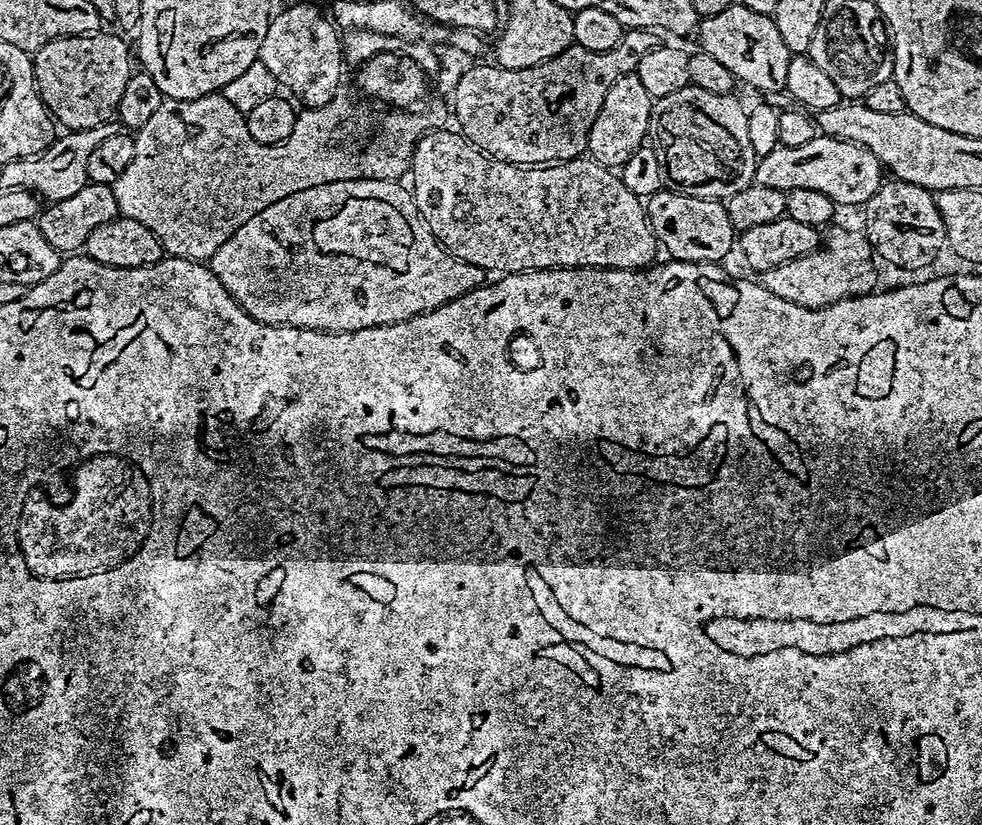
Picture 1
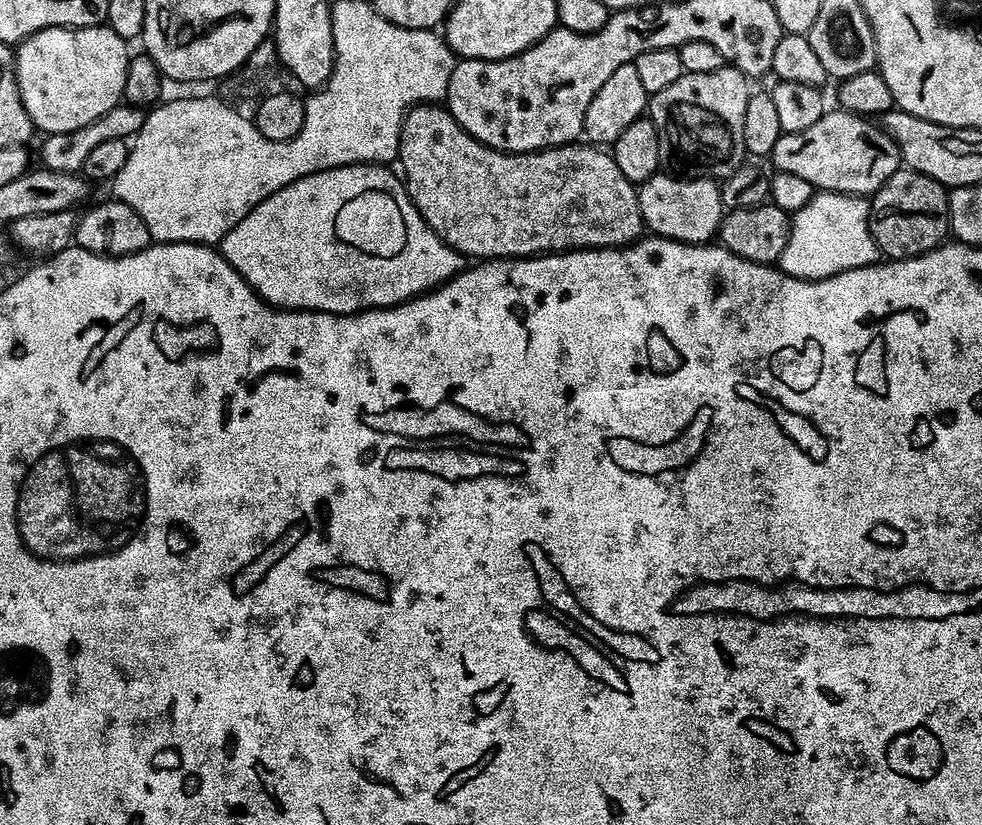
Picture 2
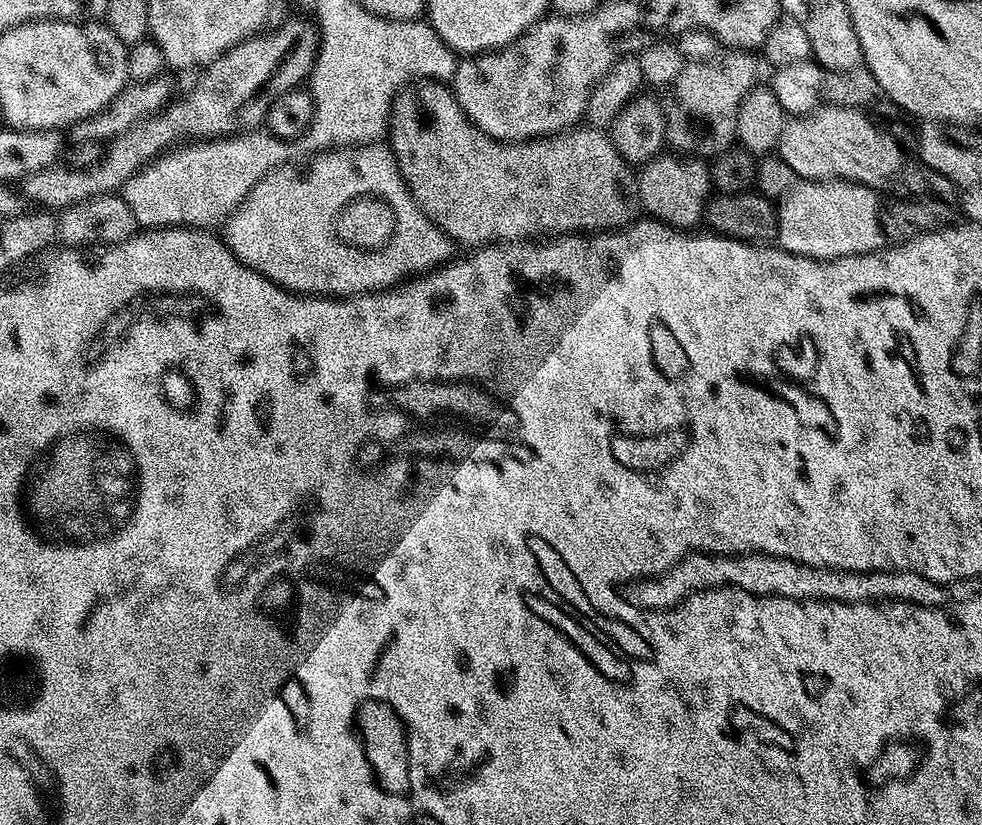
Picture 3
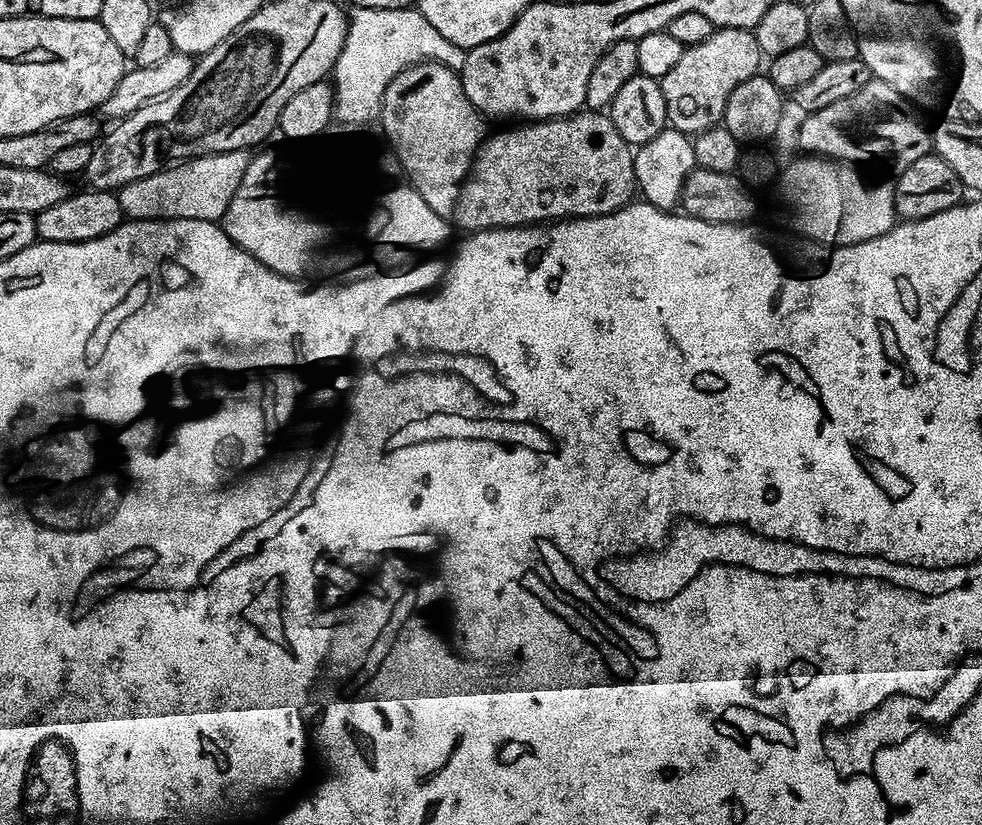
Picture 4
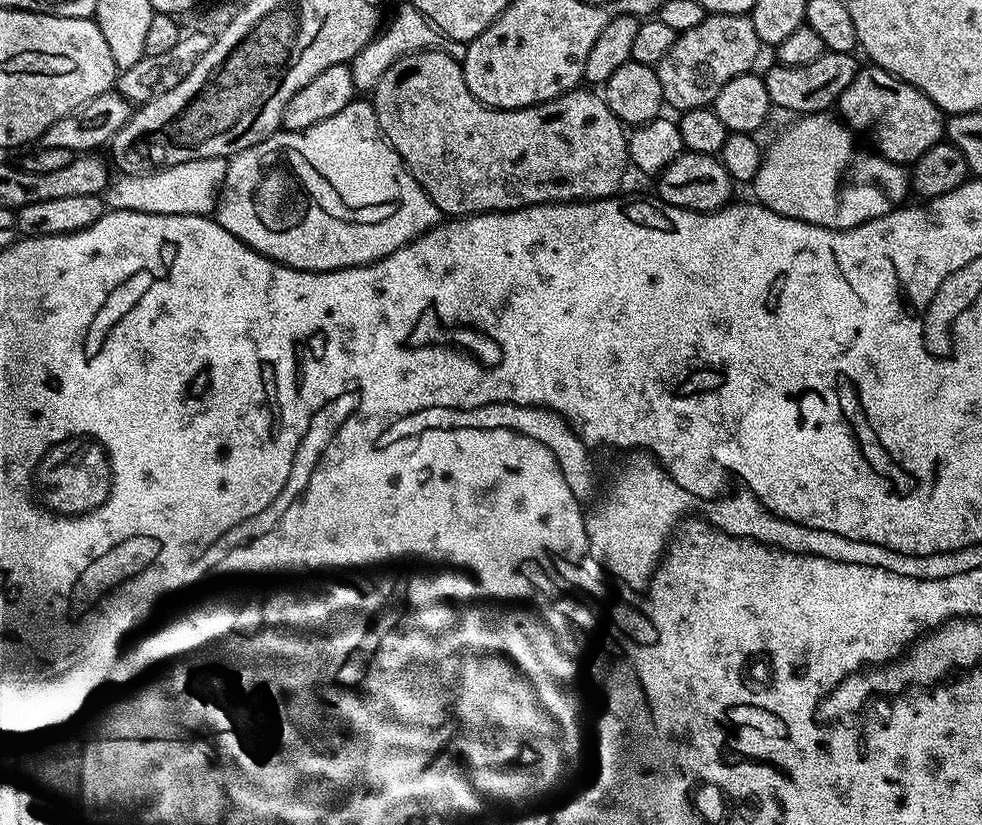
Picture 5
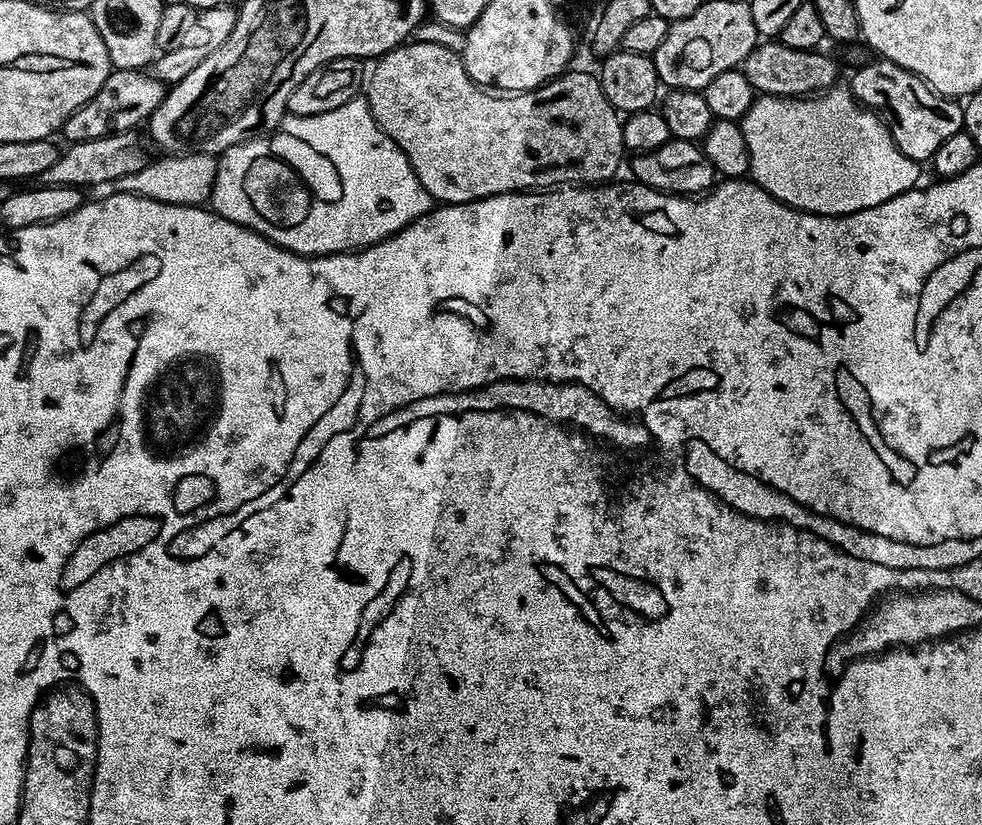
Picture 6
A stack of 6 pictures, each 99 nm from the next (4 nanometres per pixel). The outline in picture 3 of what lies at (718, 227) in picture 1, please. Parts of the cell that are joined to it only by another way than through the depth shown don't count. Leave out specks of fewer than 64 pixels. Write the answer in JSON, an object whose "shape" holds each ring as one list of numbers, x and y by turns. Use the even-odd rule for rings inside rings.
{"shape":[[659,154,651,158,639,169,636,182,638,193,638,204,644,208,649,217,659,220,662,224,669,224,671,228,677,230,692,230,697,227,696,223,704,220,704,209,710,199,710,168,703,159,685,158,680,154]]}

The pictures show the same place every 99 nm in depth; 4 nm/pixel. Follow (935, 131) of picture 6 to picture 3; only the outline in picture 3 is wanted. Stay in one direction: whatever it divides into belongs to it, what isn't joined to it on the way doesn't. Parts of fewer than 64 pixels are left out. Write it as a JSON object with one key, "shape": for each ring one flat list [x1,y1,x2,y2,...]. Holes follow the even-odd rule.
{"shape":[[824,104,804,116,793,116,782,130,778,155,801,181,835,178,869,186,887,185,906,167,904,124,870,113,862,108]]}

